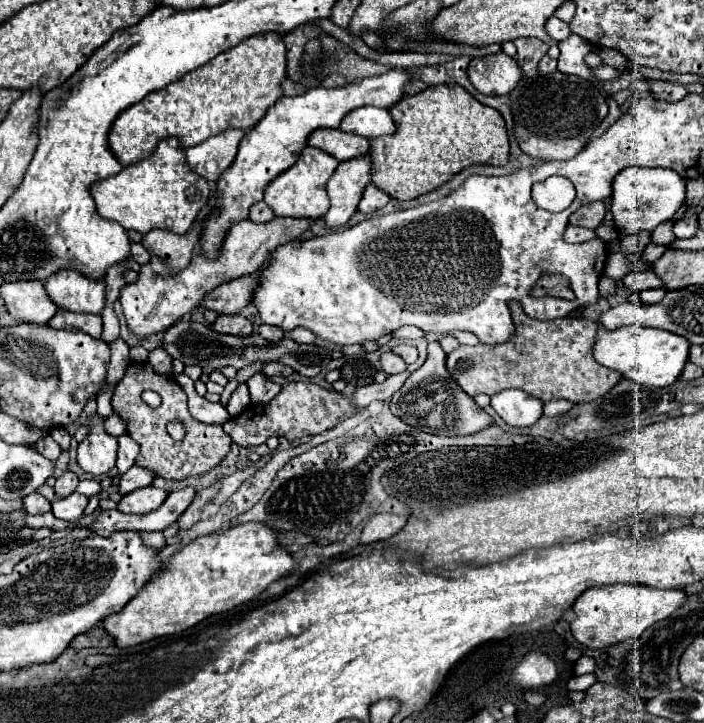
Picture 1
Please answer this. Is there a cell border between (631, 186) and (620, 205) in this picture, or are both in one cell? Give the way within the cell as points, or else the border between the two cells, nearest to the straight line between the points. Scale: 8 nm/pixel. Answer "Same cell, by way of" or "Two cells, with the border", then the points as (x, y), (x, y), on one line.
Same cell, by way of (627, 196)

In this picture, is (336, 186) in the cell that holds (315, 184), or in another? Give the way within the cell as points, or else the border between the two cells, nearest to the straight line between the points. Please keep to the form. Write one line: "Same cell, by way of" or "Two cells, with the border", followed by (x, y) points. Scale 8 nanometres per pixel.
Two cells, with the border (322, 219), (330, 207), (326, 184), (340, 162)

